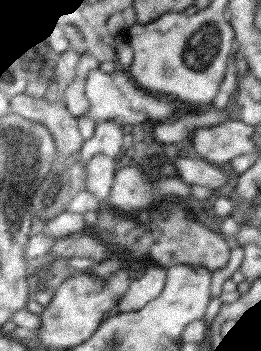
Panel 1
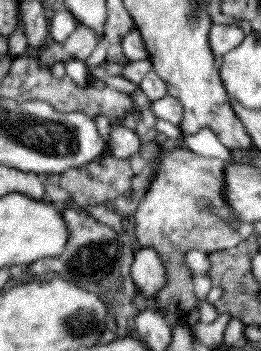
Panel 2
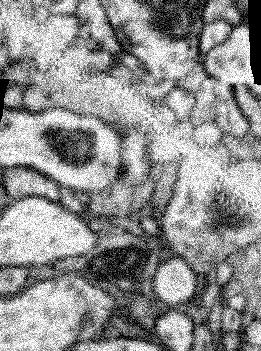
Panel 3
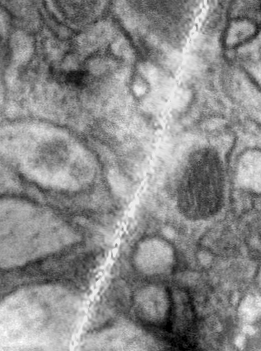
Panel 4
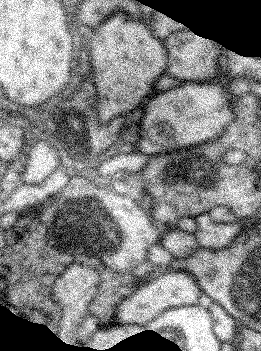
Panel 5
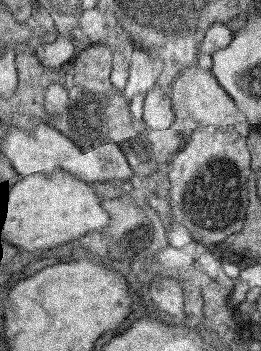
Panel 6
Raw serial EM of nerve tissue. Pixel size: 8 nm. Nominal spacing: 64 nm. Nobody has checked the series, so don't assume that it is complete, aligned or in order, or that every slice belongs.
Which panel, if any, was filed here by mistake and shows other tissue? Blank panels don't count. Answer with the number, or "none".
1

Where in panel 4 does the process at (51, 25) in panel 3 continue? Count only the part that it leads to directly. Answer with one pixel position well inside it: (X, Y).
(95, 38)

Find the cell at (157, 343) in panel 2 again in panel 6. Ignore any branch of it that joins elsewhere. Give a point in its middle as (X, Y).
(166, 292)

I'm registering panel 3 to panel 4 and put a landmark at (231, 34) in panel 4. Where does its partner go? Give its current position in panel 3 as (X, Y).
(207, 38)

